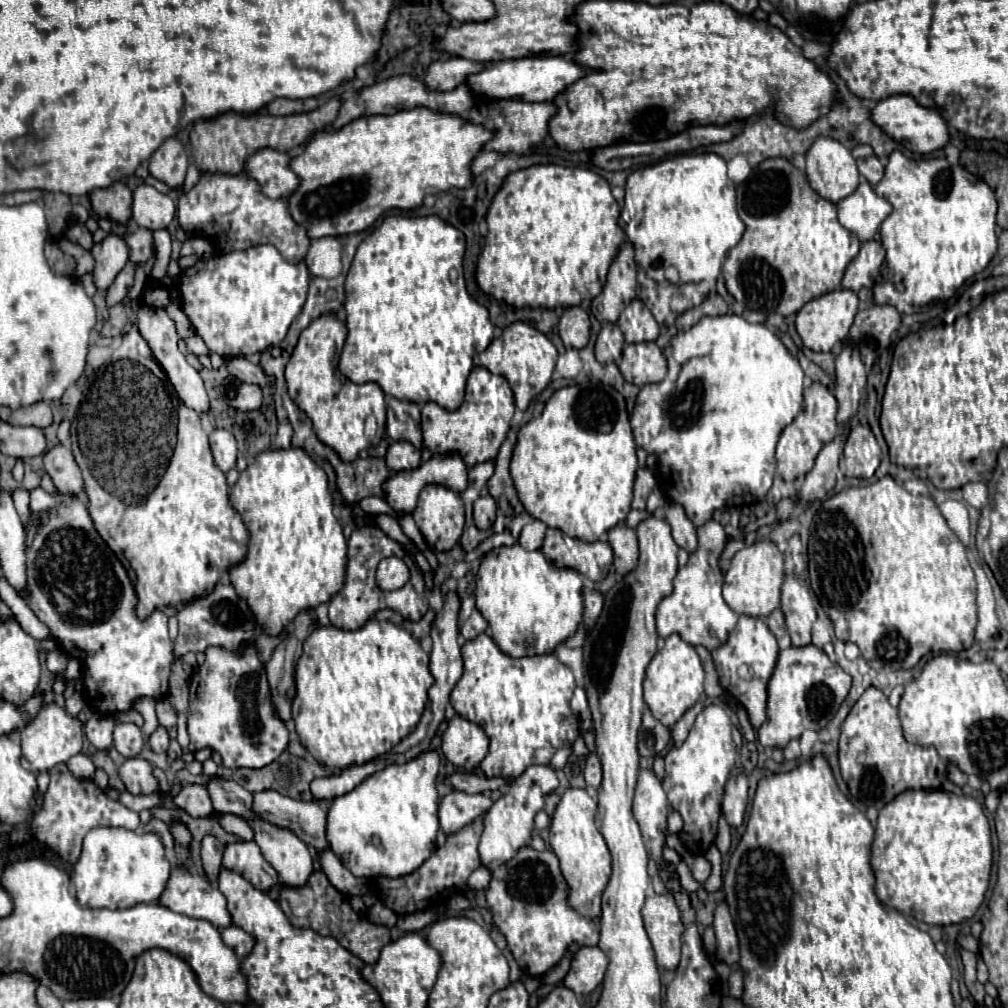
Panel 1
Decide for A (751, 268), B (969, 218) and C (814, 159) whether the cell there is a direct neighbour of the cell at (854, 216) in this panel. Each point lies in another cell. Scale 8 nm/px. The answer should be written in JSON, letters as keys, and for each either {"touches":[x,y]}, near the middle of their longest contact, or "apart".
{"A":{"touches":[846,227]},"B":{"touches":[888,201]},"C":{"touches":[850,193]}}

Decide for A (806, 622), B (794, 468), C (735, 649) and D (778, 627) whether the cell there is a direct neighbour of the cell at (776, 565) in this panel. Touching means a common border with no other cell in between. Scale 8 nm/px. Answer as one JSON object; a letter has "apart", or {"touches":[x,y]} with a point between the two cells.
{"A":{"touches":[782,583]},"B":"apart","C":{"touches":[752,615]},"D":{"touches":[771,611]}}

